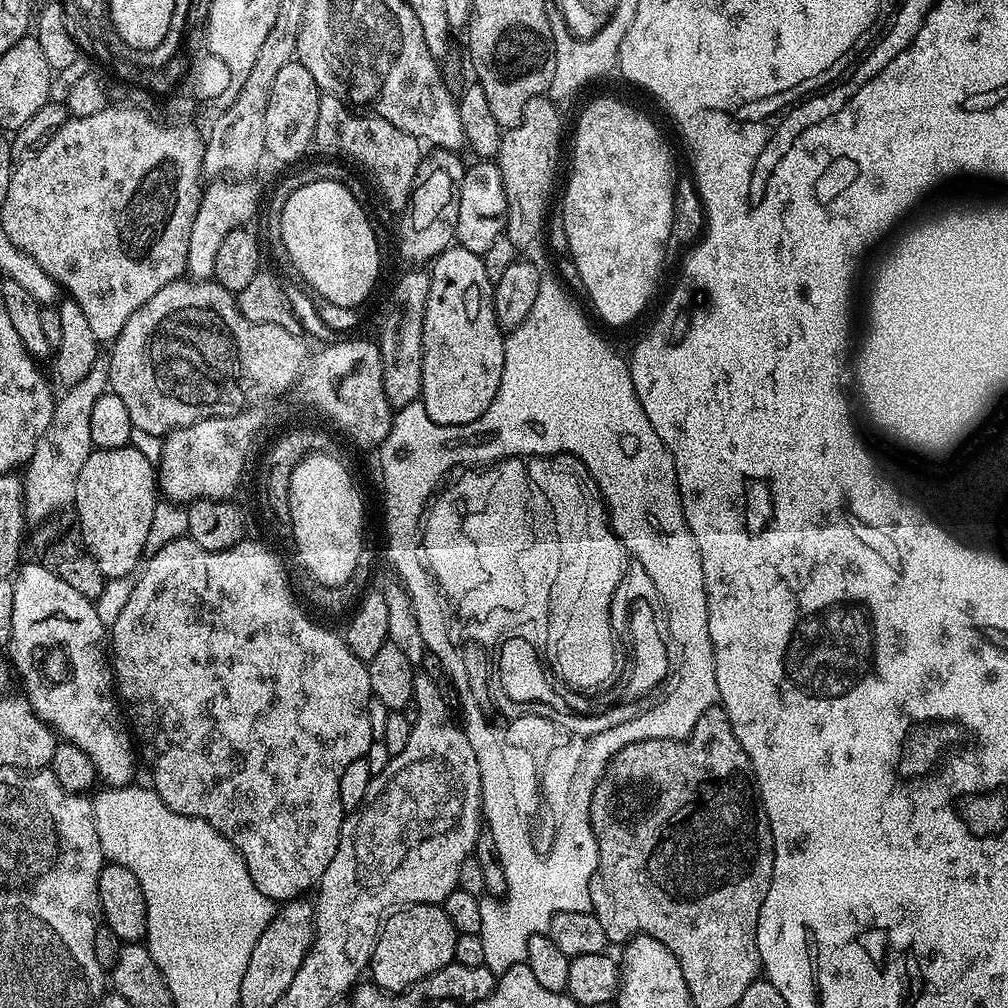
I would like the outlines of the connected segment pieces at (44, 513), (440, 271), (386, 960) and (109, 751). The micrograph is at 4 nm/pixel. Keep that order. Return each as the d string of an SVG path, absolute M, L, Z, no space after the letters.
M98 362L78 386L61 391L54 403L54 414L50 426L38 438L34 454L29 458L22 472L24 481L24 515L29 521L39 522L53 512L61 511L73 503L78 490L78 474L86 458L94 451L90 438L90 414L94 402L109 391L108 369Z
M453 246L430 264L430 294L426 298L426 318L422 326L422 390L419 403L426 406L426 414L442 426L469 424L494 402L504 369L505 333L496 321L494 310L494 282L486 278L486 266L481 256L470 250Z
M439 904L397 907L380 925L380 936L372 951L371 983L383 988L385 992L397 994L411 988L430 974L453 963L457 935L450 918L446 918L444 909Z
M40 563L26 564L14 576L14 630L10 645L10 664L18 680L24 683L23 695L57 737L87 753L96 766L97 777L105 785L114 788L131 785L132 775L136 772L136 760L138 764L138 752L134 747L133 733L118 703L110 652L106 647L106 625L102 618L98 618L93 601L82 598L78 590L66 586L62 578L50 574L50 570L43 568Z

